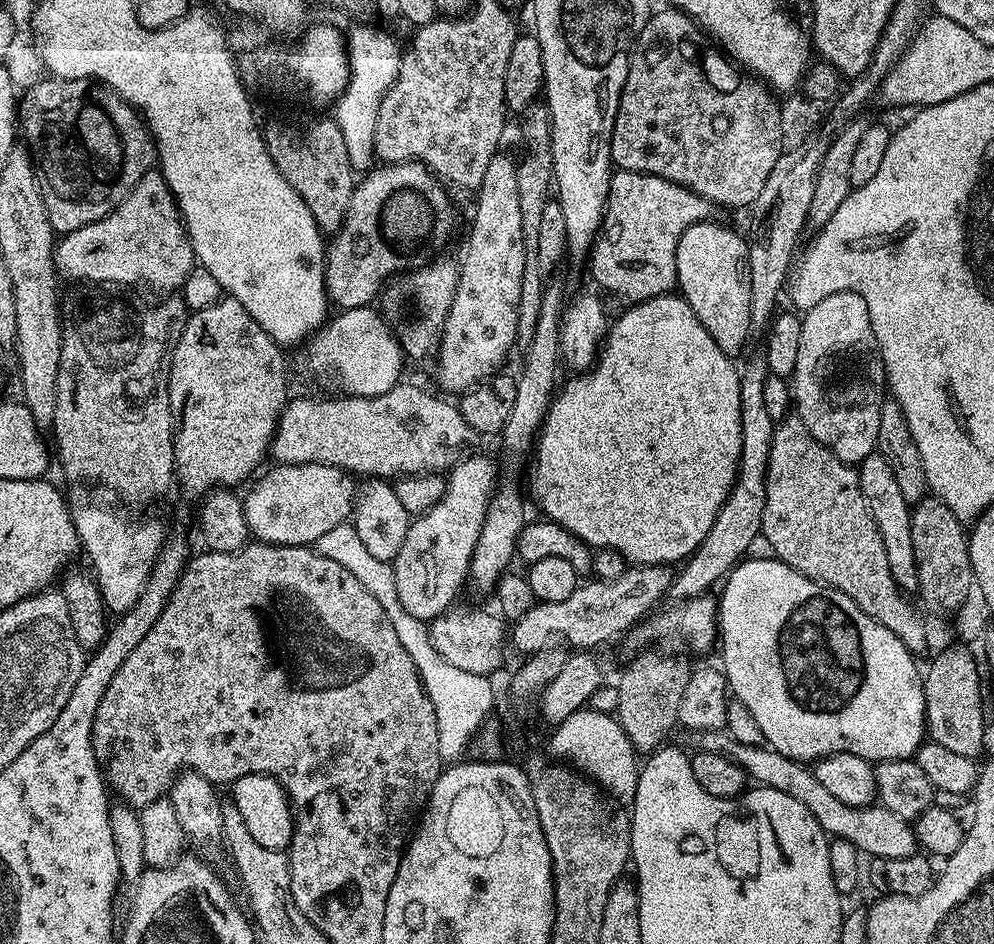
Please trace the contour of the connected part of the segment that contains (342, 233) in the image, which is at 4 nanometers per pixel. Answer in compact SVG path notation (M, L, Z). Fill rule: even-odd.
M407 160L405 164L384 164L373 167L365 176L368 177L361 184L359 181L353 187L342 226L331 237L324 258L324 288L329 301L335 307L337 304L340 310L369 307L379 297L385 281L409 269L424 267L452 232L449 189L436 179L425 164L418 164L415 160Z

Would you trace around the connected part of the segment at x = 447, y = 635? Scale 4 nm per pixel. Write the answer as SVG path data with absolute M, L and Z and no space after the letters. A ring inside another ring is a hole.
M453 606L431 621L428 633L434 642L434 650L446 658L446 662L466 670L470 674L491 677L492 671L504 660L506 648L506 624L495 611L483 612L480 608Z

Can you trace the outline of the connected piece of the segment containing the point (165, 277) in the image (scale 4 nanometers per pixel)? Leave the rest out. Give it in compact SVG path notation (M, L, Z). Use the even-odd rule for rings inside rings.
M149 170L111 214L102 217L98 222L90 222L90 226L82 226L78 230L61 235L55 241L52 262L55 265L56 275L61 281L89 280L92 284L176 284L180 286L192 273L194 267L192 243L184 230L180 209L176 206L176 199L168 189L168 184L156 170Z

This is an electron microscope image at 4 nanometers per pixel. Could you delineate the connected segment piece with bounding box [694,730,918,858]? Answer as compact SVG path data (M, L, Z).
M697 731L696 748L702 752L713 752L719 756L726 756L729 760L739 766L749 781L755 782L761 788L778 790L782 794L790 794L790 798L795 798L797 802L802 802L810 814L822 826L822 830L827 832L829 837L839 838L850 842L856 848L857 853L871 858L910 858L917 855L918 843L916 829L911 823L898 814L886 810L883 806L869 806L867 808L855 808L846 806L834 798L834 794L828 793L818 782L815 771L811 767L805 766L799 760L786 758L778 750L767 747L764 744L758 746L746 746L742 742L732 739L727 731Z

